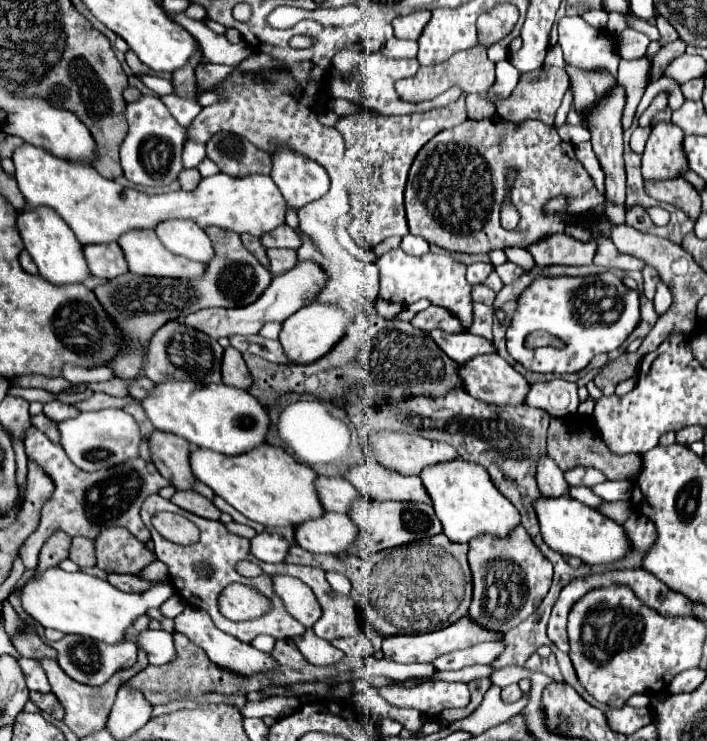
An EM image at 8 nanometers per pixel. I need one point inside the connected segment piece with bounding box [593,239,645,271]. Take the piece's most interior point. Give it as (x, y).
(607, 256)

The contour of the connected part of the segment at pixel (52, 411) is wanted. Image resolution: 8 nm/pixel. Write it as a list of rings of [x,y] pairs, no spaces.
[[[49,401],[49,403],[43,405],[43,413],[45,413],[51,421],[59,423],[59,421],[63,421],[63,419],[75,417],[79,411],[77,411],[73,405],[65,405],[65,403],[61,403],[61,401]]]

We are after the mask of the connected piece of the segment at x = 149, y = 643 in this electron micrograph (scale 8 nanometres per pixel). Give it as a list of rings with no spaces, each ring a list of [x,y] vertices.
[[[145,629],[137,635],[135,641],[137,641],[137,647],[147,653],[147,659],[151,665],[165,665],[175,659],[173,635],[167,631]]]

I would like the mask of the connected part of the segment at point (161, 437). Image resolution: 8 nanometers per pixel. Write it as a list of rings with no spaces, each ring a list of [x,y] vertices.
[[[153,431],[149,437],[151,461],[165,475],[165,479],[173,481],[177,489],[193,489],[193,473],[189,467],[189,441],[179,435]]]

